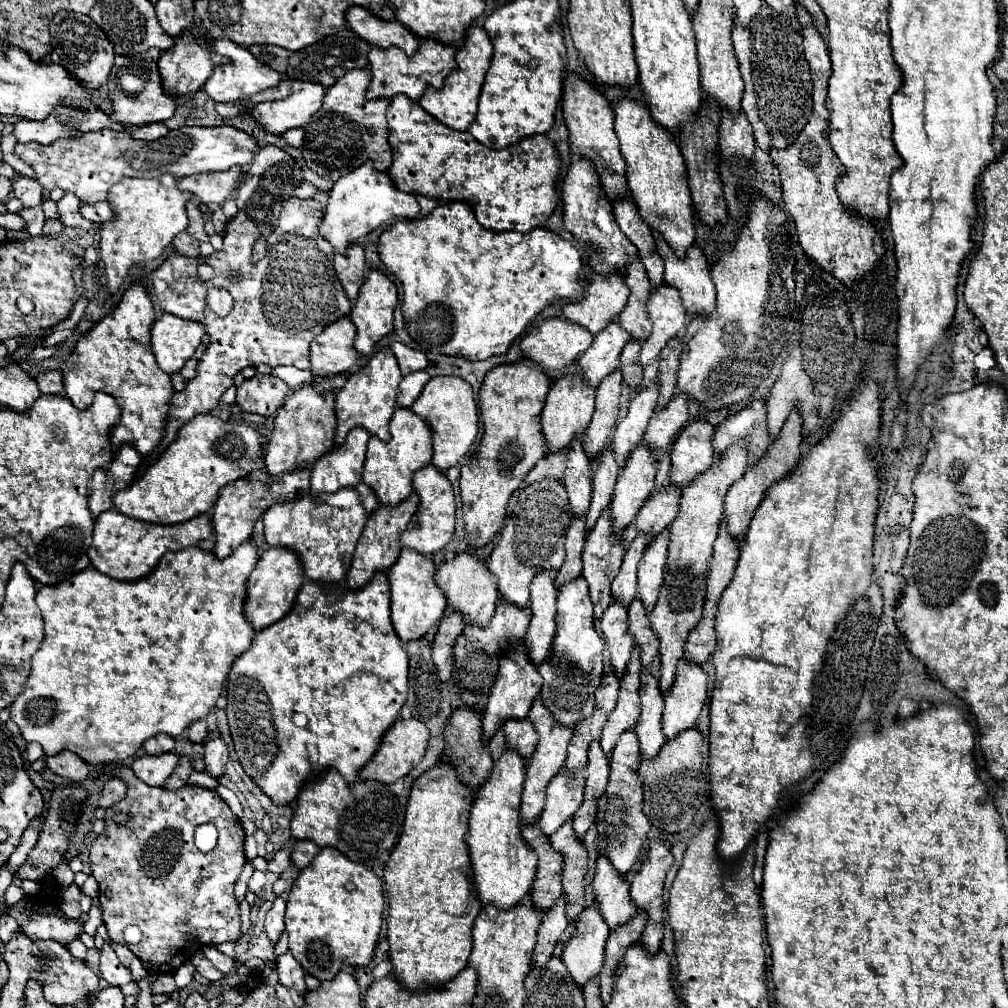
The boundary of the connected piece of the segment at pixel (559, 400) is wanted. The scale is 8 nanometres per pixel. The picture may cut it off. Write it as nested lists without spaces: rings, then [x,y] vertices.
[[[568,374],[568,376],[558,378],[550,388],[544,410],[542,410],[542,434],[546,438],[548,450],[558,452],[558,450],[568,448],[576,432],[586,430],[586,426],[592,420],[592,414],[594,414],[594,388],[582,386],[580,374]]]

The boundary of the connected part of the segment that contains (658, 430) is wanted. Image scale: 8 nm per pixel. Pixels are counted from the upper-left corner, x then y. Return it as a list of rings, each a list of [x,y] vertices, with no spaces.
[[[678,390],[674,394],[674,398],[670,400],[670,406],[666,406],[666,410],[652,414],[646,434],[644,434],[644,442],[656,450],[658,458],[662,458],[664,454],[670,452],[670,446],[676,440],[678,432],[686,426],[686,422],[690,418],[688,402],[690,402],[690,398],[686,398],[686,394],[682,394]]]

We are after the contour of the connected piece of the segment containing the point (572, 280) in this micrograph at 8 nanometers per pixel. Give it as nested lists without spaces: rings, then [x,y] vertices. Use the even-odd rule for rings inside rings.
[[[444,202],[424,218],[396,222],[382,232],[378,254],[386,270],[402,282],[402,314],[410,338],[416,340],[424,352],[460,356],[472,362],[506,354],[514,338],[554,300],[566,298],[576,302],[584,296],[584,286],[578,276],[582,256],[572,242],[546,228],[534,228],[526,234],[486,230],[476,222],[474,210],[466,202]]]

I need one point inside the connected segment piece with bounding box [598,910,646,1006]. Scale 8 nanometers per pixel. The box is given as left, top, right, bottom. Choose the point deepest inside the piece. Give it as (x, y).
(619, 940)

